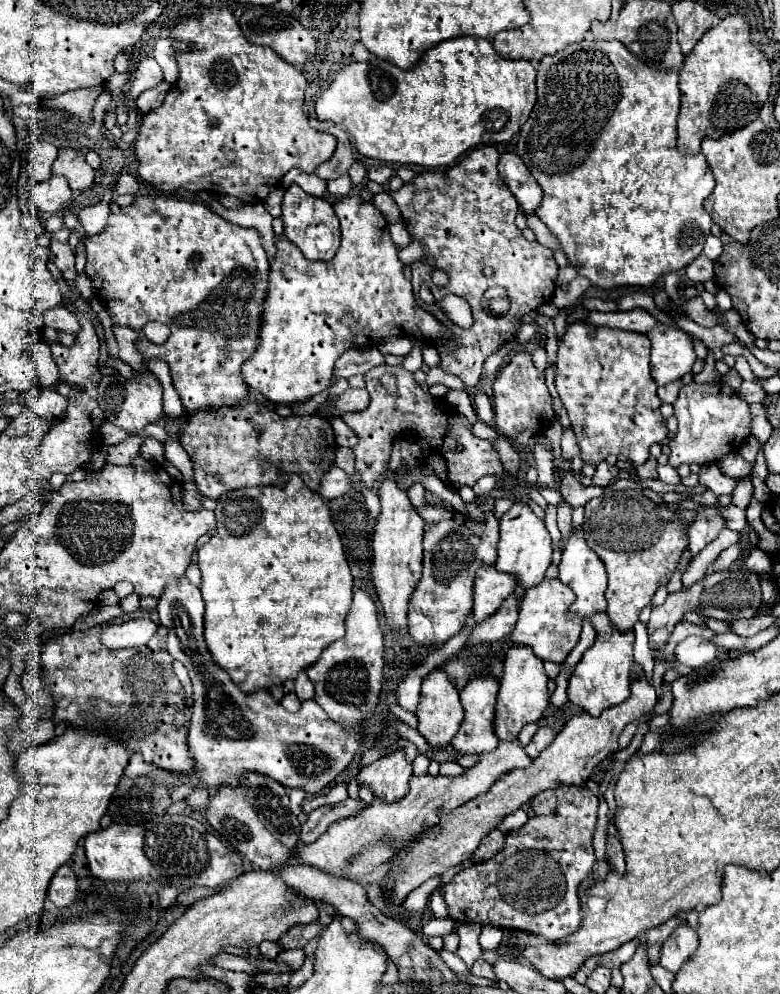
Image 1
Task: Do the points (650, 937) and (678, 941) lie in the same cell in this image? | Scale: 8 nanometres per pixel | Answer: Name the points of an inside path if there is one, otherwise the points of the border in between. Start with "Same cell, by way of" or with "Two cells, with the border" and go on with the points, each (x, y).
Two cells, with the border (659, 963), (661, 946), (669, 937), (669, 934), (673, 933), (678, 923), (680, 923), (680, 917)

